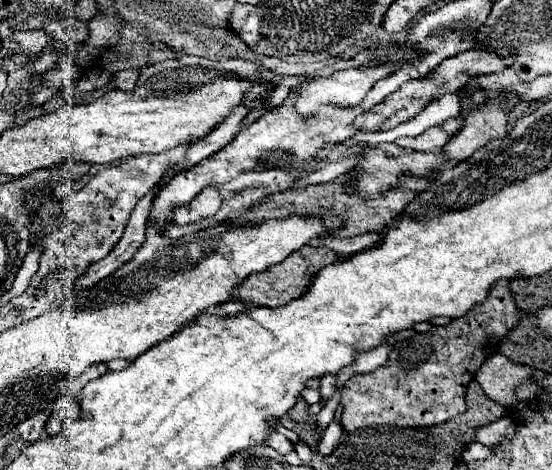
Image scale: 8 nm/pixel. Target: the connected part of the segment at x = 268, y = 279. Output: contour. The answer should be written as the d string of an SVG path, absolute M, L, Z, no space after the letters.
M303 246L301 250L289 254L283 262L267 268L265 272L259 274L251 274L241 286L237 286L237 298L239 302L245 302L249 306L267 306L267 308L279 308L285 306L287 300L295 300L299 296L305 294L305 290L311 284L311 278L325 266L341 262L343 258L339 254L335 254L333 250L321 246L321 248L313 248L313 246Z

